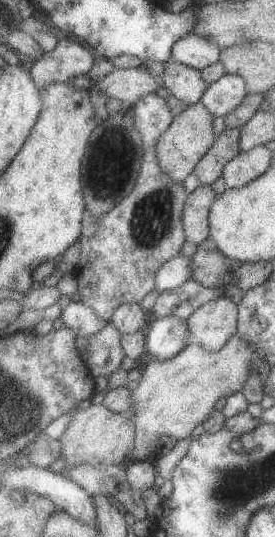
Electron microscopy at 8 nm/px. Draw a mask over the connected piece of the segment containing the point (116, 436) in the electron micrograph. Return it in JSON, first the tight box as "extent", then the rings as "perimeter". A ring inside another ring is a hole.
{"extent":[60,404,136,467],"perimeter":[[[103,404],[91,405],[87,410],[79,410],[75,418],[71,420],[68,429],[60,438],[63,448],[63,457],[66,459],[67,467],[81,466],[81,464],[126,465],[132,459],[133,442],[135,442],[136,427],[132,419],[125,413],[111,412]]]}

